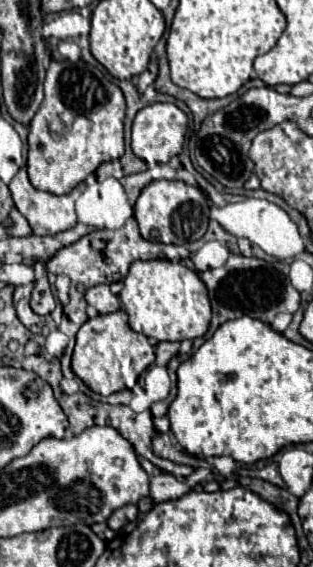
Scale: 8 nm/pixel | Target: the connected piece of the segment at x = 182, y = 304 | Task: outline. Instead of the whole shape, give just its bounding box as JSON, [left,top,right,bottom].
[119,259,211,341]

